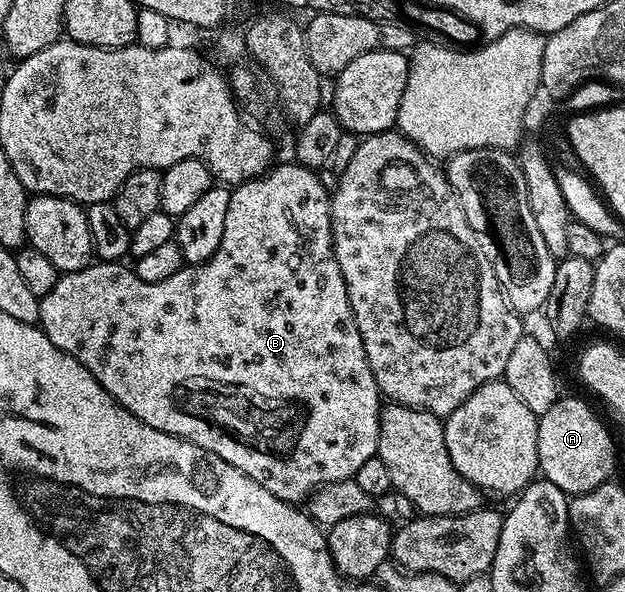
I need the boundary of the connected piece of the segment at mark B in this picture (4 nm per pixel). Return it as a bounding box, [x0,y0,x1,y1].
[39,161,383,504]

